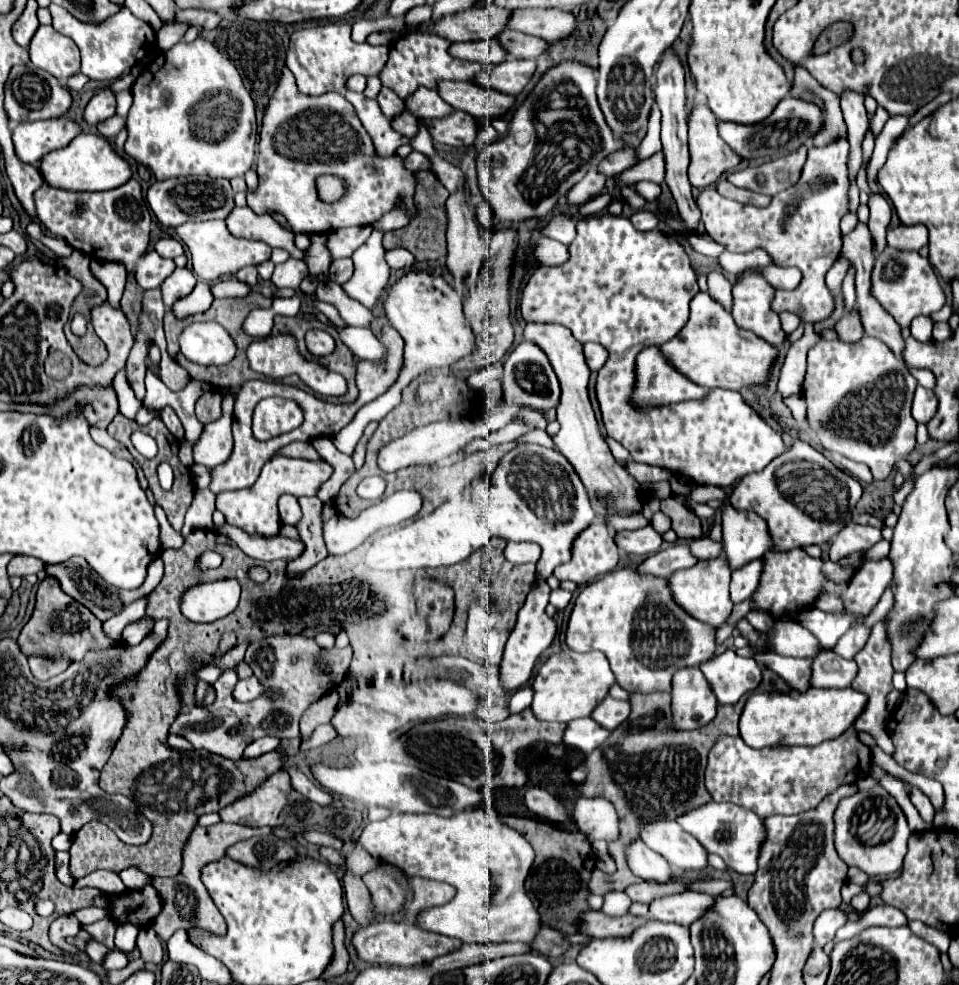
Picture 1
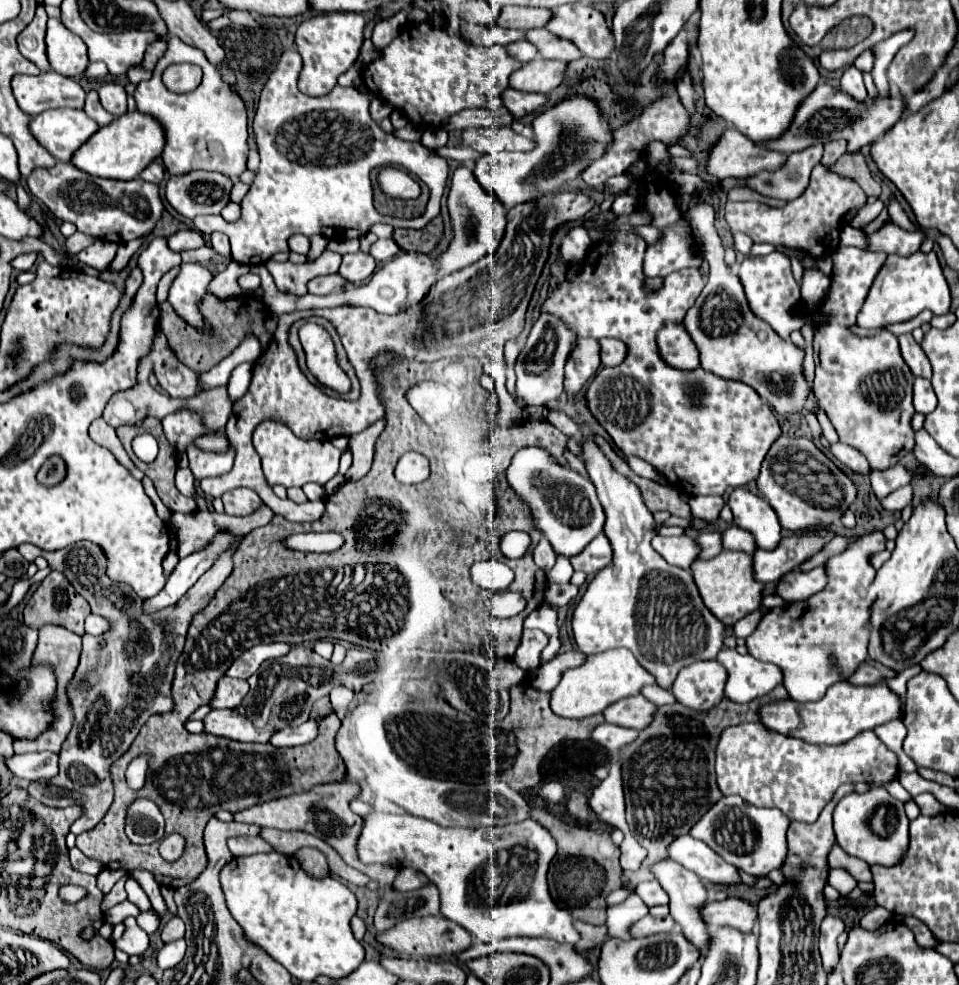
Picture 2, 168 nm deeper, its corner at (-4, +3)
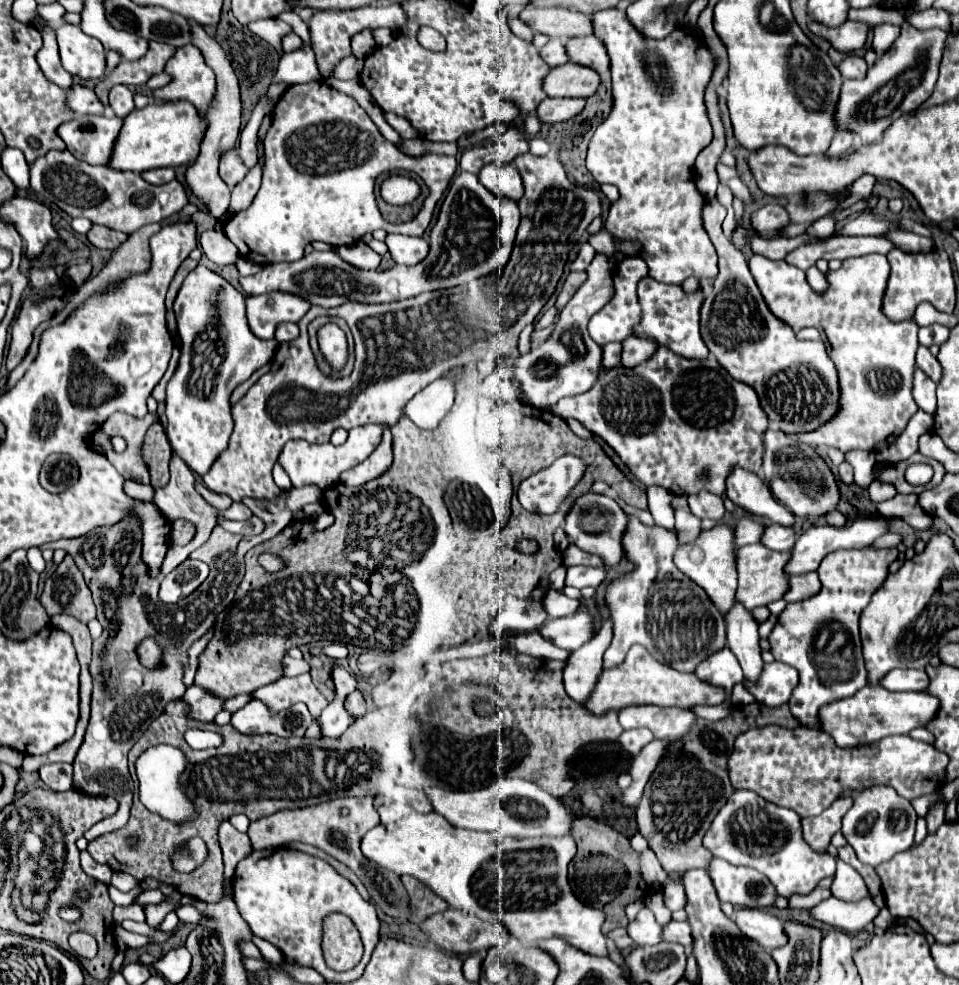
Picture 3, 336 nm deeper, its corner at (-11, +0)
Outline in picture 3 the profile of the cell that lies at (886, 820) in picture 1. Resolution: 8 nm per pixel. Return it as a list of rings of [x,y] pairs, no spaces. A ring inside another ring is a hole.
[[[871,786],[855,794],[851,810],[843,816],[841,832],[863,864],[879,866],[913,844],[915,820],[917,814],[911,802],[901,798],[891,786]]]

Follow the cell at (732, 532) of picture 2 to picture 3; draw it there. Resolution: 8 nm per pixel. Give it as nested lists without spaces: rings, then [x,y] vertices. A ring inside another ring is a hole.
[[[769,524],[763,530],[761,536],[761,544],[769,550],[777,550],[777,552],[789,552],[791,544],[795,544],[795,534],[793,528],[783,528],[779,524]]]

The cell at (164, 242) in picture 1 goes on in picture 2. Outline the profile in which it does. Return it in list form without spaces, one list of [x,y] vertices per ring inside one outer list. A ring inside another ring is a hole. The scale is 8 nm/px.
[[[178,231],[178,233],[170,235],[168,245],[170,245],[170,249],[174,249],[174,251],[198,249],[198,247],[204,247],[204,245],[206,245],[206,239],[204,239],[202,233],[196,233],[196,231]]]

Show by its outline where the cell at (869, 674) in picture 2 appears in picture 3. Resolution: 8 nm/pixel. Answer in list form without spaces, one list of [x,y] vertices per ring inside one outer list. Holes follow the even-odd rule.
[[[891,670],[887,672],[879,684],[887,690],[925,690],[927,688],[927,674],[925,670]]]

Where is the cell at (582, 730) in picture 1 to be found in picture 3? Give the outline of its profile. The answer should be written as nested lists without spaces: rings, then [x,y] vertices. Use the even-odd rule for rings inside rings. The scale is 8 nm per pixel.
[[[639,728],[639,730],[627,730],[627,732],[623,732],[617,742],[619,742],[629,754],[637,754],[637,752],[641,752],[643,744],[649,744],[653,738],[655,738],[655,736],[653,736],[649,730]]]

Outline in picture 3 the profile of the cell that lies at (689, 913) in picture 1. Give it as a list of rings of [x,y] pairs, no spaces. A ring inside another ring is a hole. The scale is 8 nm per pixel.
[[[741,908],[735,912],[733,922],[739,926],[743,936],[757,942],[765,950],[775,950],[787,940],[783,936],[783,922],[765,910]]]

